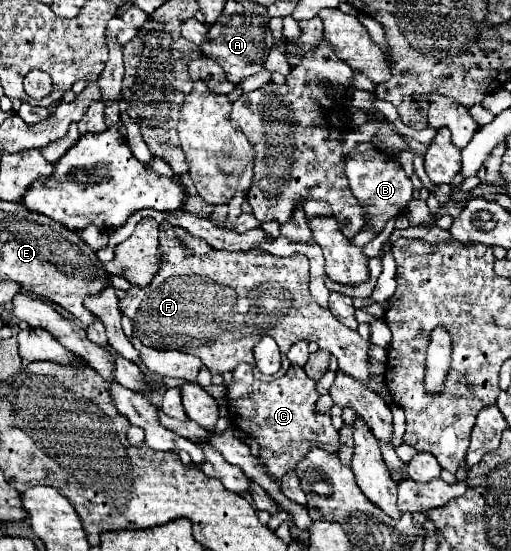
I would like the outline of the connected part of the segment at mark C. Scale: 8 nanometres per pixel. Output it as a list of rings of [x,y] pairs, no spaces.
[[[241,363],[233,371],[233,383],[227,387],[227,407],[231,423],[235,429],[253,437],[259,443],[261,461],[267,467],[267,473],[275,479],[295,469],[295,463],[305,457],[309,447],[321,447],[329,453],[337,453],[339,435],[331,425],[329,413],[319,413],[315,401],[319,397],[315,381],[307,377],[303,367],[289,367],[283,377],[271,381],[259,381],[253,375],[249,363]]]

